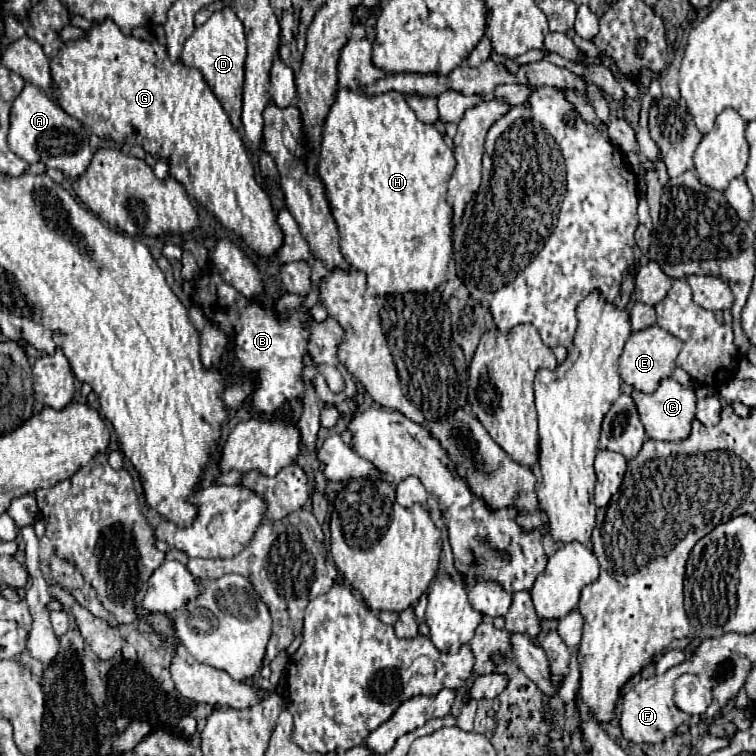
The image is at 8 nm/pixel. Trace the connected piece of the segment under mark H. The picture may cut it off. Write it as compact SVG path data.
M338 90L336 100L330 108L330 114L324 122L324 132L322 132L322 146L320 146L320 160L318 160L318 174L326 186L332 216L338 224L340 232L340 250L344 254L344 260L356 268L366 272L368 276L368 288L366 292L372 296L382 296L382 294L406 294L406 292L418 292L418 294L430 294L438 290L446 282L446 272L448 272L448 260L452 256L452 208L446 202L446 190L448 190L448 180L456 168L456 158L452 148L446 146L442 134L432 126L416 118L416 114L410 110L406 104L404 94L400 92L386 92L380 96L364 96L360 92L352 90Z

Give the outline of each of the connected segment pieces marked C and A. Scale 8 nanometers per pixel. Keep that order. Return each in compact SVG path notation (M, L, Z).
M664 378L656 392L644 394L638 390L632 390L632 398L640 410L640 420L644 422L648 438L680 442L690 436L690 428L696 418L696 394L692 388L680 386L674 378Z
M26 84L12 102L8 144L10 150L28 164L44 162L48 168L62 170L72 180L80 178L92 160L86 128L76 118L68 116L48 94L44 94L44 90L34 84Z

